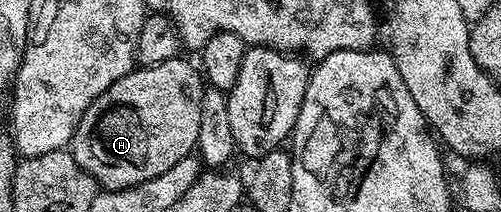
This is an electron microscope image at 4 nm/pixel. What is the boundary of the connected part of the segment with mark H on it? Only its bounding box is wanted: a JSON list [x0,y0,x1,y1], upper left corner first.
[68,55,207,190]

